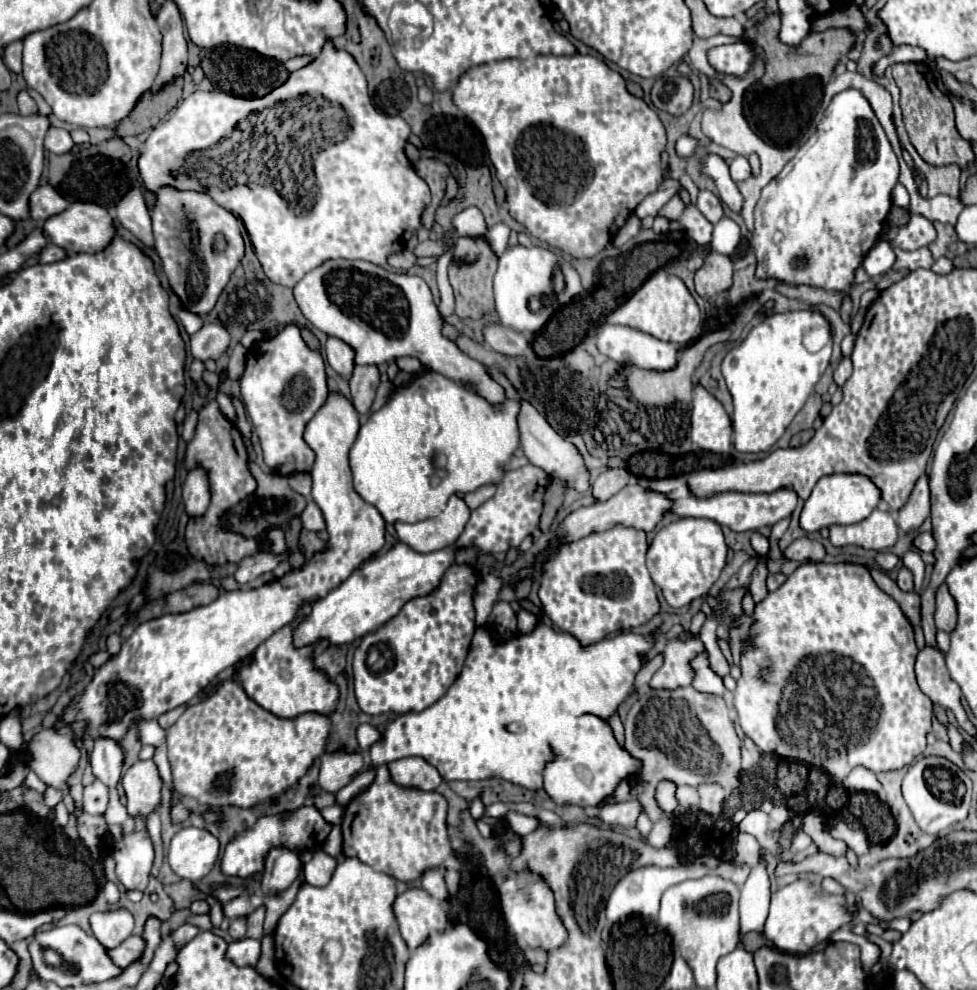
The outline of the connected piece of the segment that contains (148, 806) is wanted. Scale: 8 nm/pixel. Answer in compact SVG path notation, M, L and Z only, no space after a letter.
M137 760L121 780L127 794L127 812L131 816L151 814L161 800L161 778L153 760Z

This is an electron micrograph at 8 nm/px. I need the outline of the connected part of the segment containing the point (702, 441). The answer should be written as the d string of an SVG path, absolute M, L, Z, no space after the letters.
M697 386L693 390L693 414L691 414L690 438L701 450L715 454L731 452L731 418L723 404L715 400L707 390Z

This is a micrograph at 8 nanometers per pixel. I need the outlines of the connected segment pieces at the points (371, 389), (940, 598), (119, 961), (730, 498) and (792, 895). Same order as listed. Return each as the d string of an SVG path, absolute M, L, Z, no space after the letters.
M355 366L353 368L353 374L349 378L351 402L361 416L371 410L377 386L379 386L377 366Z
M941 584L939 590L935 592L935 602L937 602L937 608L935 608L935 626L939 630L951 632L955 628L955 622L957 622L957 610L955 610L955 600L949 594L945 584Z
M129 936L125 942L121 942L117 948L107 950L111 962L115 962L115 966L125 968L131 962L135 962L143 952L143 940L141 936Z
M663 478L663 480L647 480L645 488L649 492L657 492L667 496L673 506L671 514L675 516L695 516L695 518L709 518L721 526L729 526L735 532L747 532L747 530L759 530L763 526L773 526L779 520L787 518L795 506L797 506L797 494L793 490L781 488L773 494L743 494L743 492L723 492L723 494L713 494L711 498L697 498L691 494L691 488L687 484L687 478Z
M795 880L771 894L771 908L763 928L763 934L781 950L789 954L807 954L815 944L827 940L835 930L851 922L847 914L849 902L843 894L831 894L821 890L809 880Z

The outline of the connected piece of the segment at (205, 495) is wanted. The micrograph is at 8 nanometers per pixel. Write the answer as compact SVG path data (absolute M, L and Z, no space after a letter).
M195 466L189 470L185 484L183 484L183 502L189 516L201 516L205 514L211 500L209 482L207 482L207 470L203 466Z

